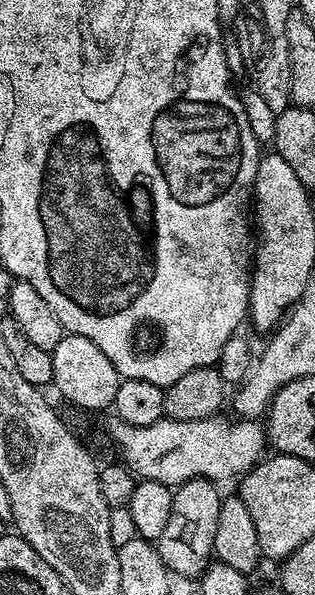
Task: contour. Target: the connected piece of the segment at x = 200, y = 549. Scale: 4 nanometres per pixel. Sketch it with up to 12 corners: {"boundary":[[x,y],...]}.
{"boundary":[[213,480],[173,489],[156,541],[175,577],[201,577],[214,556],[223,493]]}

